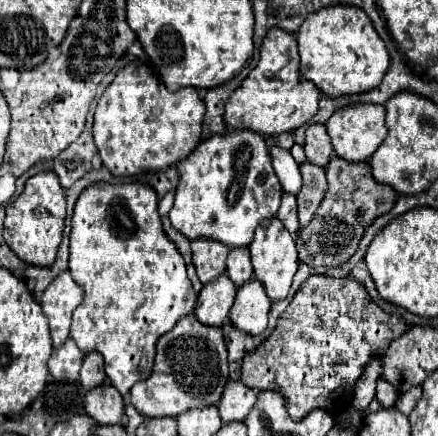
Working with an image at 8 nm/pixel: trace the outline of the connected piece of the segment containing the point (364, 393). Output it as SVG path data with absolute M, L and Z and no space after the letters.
M374 356L374 358L368 362L368 366L366 366L366 370L364 370L364 374L362 374L362 378L360 378L358 384L356 384L356 394L354 394L352 406L358 406L358 410L366 410L368 404L370 404L370 402L374 400L374 396L376 396L378 358L382 358L382 356Z

